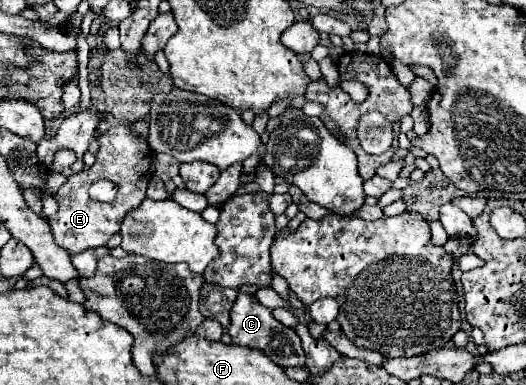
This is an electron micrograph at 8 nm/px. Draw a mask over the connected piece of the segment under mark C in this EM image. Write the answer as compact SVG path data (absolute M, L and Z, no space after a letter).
M239 292L237 300L235 300L233 308L231 308L231 324L229 324L227 332L229 332L231 340L233 340L233 344L247 346L247 348L253 348L253 350L265 350L263 354L267 354L281 368L303 366L305 364L305 352L301 348L301 340L299 340L297 332L293 328L285 328L281 322L277 322L273 318L271 310L265 308L263 304L259 304L255 300L255 296Z

